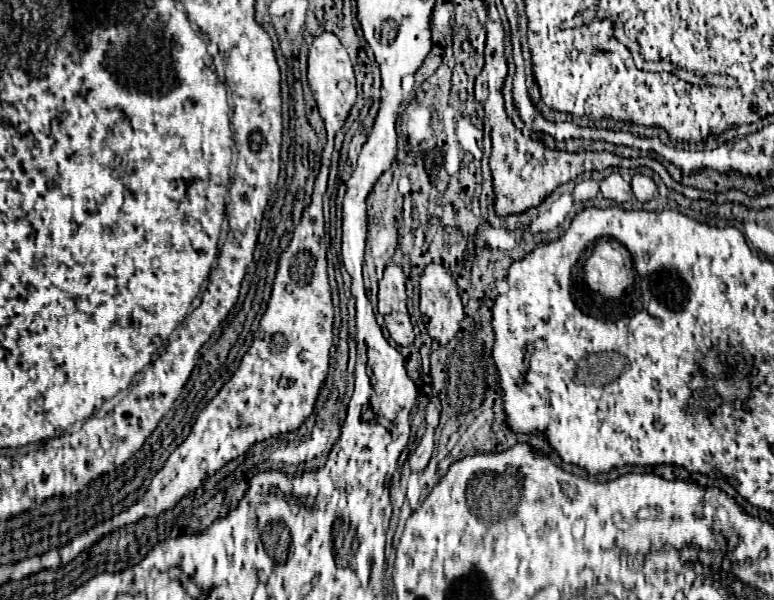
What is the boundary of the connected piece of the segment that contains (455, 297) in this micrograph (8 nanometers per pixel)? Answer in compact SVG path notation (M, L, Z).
M430 263L424 269L424 275L420 279L420 313L426 323L428 335L438 343L446 345L460 329L460 321L464 319L464 307L456 289L456 281L448 273L448 269L440 263Z

